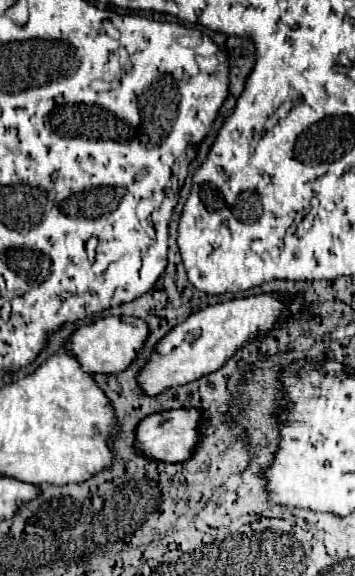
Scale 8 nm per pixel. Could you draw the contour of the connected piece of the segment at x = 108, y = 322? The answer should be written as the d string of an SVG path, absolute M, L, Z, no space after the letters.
M102 317L74 331L68 341L68 353L74 355L88 373L120 373L138 357L138 351L144 347L148 335L150 327L140 317Z

